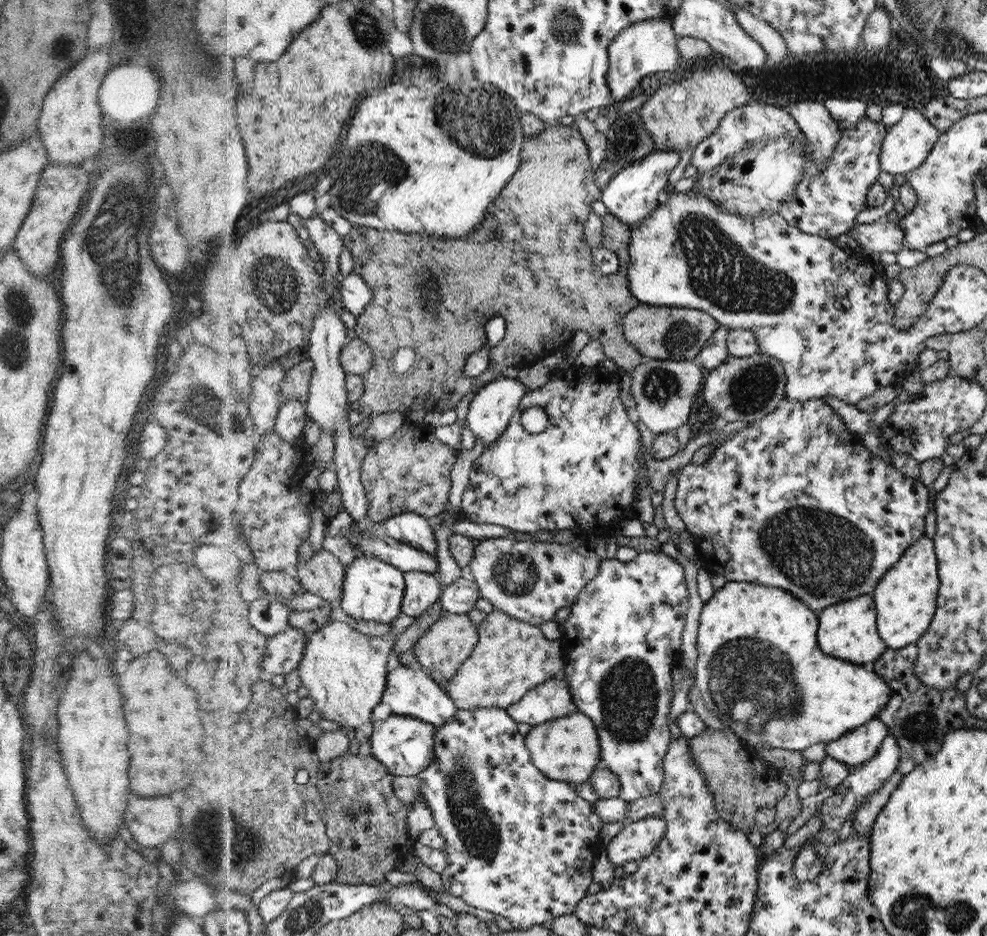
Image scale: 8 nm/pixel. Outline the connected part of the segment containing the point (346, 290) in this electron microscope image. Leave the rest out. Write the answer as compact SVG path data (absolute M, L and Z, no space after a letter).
M356 272L346 277L343 282L344 308L350 310L357 318L362 316L374 300L374 289L368 281Z

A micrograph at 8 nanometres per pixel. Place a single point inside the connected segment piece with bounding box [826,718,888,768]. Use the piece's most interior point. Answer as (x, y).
(857, 747)

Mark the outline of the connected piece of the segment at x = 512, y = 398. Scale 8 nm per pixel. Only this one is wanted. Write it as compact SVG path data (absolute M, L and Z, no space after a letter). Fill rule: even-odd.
M503 377L495 378L492 382L484 385L484 388L476 392L469 404L467 425L475 438L485 444L485 448L500 440L502 434L509 426L514 411L520 406L521 400L527 391L525 384L522 384L522 381L519 381L517 378Z

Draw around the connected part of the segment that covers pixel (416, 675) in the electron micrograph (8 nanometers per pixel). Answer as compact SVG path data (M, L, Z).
M396 662L390 671L389 687L383 703L392 707L393 715L417 717L438 727L458 719L458 712L461 711L447 690L435 681L429 672L424 669L414 670L410 665Z

